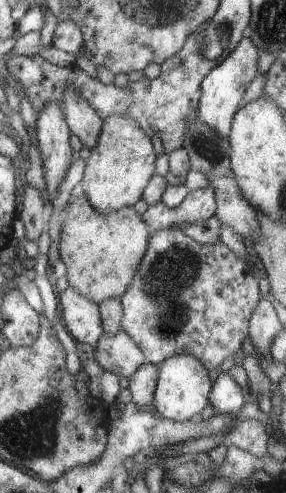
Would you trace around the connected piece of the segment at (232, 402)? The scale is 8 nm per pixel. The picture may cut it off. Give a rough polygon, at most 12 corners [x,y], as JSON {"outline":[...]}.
{"outline":[[222,372],[213,383],[210,403],[216,414],[239,410],[247,391]]}

